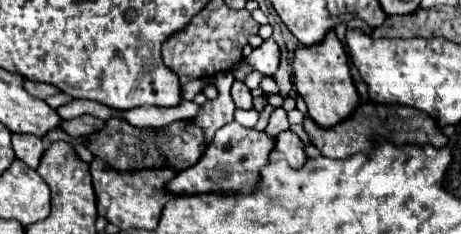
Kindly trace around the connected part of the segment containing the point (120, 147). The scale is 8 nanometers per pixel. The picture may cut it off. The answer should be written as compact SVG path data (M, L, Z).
M109 119L107 125L97 131L95 135L89 135L87 149L95 155L105 159L113 169L117 171L137 171L137 169L155 169L155 167L173 167L177 171L183 171L191 167L191 163L197 163L203 151L203 131L191 121L175 121L161 129L137 129L129 125L123 119Z

